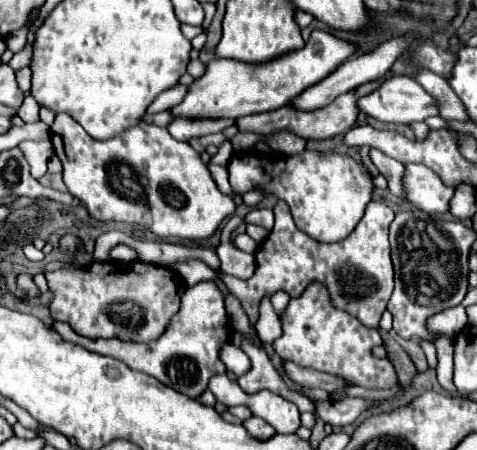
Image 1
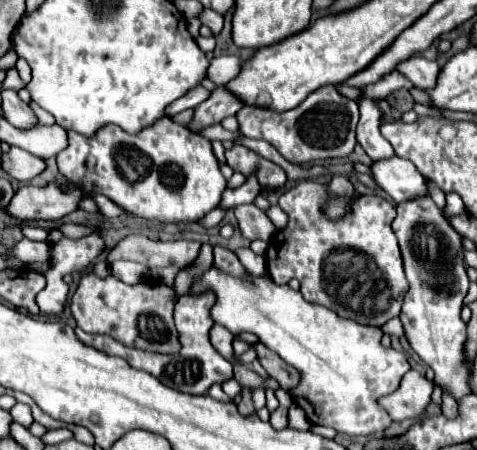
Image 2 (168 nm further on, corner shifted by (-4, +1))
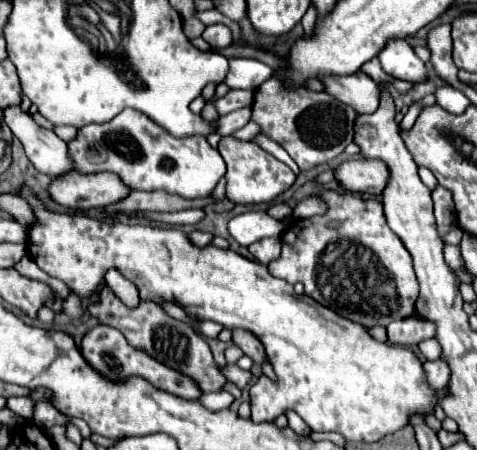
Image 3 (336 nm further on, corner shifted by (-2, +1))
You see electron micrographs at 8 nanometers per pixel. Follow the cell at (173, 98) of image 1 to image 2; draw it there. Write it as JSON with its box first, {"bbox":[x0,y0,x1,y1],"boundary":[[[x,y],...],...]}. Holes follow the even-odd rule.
{"bbox":[165,86,209,116],"boundary":[[[195,86],[191,88],[185,96],[177,98],[175,102],[171,102],[167,108],[165,108],[165,116],[175,116],[187,108],[195,108],[197,104],[201,104],[205,98],[209,96],[209,90],[205,90],[203,86]]]}

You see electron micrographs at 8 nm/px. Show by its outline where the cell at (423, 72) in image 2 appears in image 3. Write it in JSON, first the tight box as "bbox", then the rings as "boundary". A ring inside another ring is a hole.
{"bbox":[377,38,427,82],"boundary":[[[401,38],[387,40],[385,48],[379,52],[377,58],[379,58],[385,74],[389,74],[393,78],[407,80],[407,82],[425,82],[427,80],[425,64],[415,56],[413,48]]]}

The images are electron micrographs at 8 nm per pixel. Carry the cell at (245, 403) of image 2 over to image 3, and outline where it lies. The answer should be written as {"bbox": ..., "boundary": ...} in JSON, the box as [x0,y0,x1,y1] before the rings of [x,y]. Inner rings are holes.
{"bbox":[233,328,265,364],"boundary":[[[235,328],[233,330],[233,344],[237,344],[243,354],[247,354],[255,364],[261,364],[265,360],[265,348],[261,344],[261,340],[257,340],[257,336],[249,330],[241,330],[241,328]]]}

